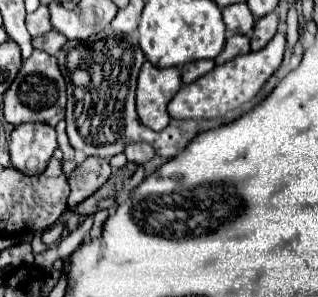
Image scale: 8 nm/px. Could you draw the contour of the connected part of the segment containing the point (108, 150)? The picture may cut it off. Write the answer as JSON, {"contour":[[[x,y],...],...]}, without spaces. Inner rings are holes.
{"contour":[[[105,28],[89,40],[67,40],[65,46],[57,52],[57,60],[59,70],[67,82],[67,138],[69,144],[75,150],[81,150],[85,156],[109,160],[111,156],[121,154],[131,142],[147,142],[155,148],[155,154],[173,158],[183,152],[197,134],[223,124],[223,118],[219,118],[219,122],[171,120],[165,130],[153,132],[139,122],[135,112],[135,88],[145,56],[135,34],[123,34],[115,32],[113,28]],[[85,58],[91,58],[87,70]]]}

